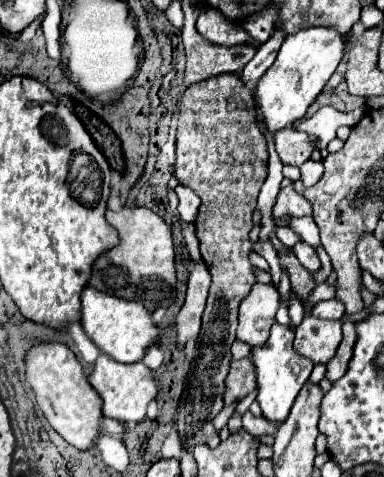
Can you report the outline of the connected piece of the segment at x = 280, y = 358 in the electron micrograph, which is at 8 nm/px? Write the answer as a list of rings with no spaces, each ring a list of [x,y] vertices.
[[[274,324],[268,344],[264,344],[264,348],[252,348],[250,358],[256,364],[256,372],[258,372],[258,402],[262,408],[262,414],[266,420],[270,422],[278,422],[282,424],[288,418],[288,412],[300,392],[300,388],[304,386],[304,382],[310,378],[310,372],[314,368],[314,364],[310,364],[310,360],[300,358],[294,348],[292,348],[292,340],[294,340],[294,332],[282,324]]]

